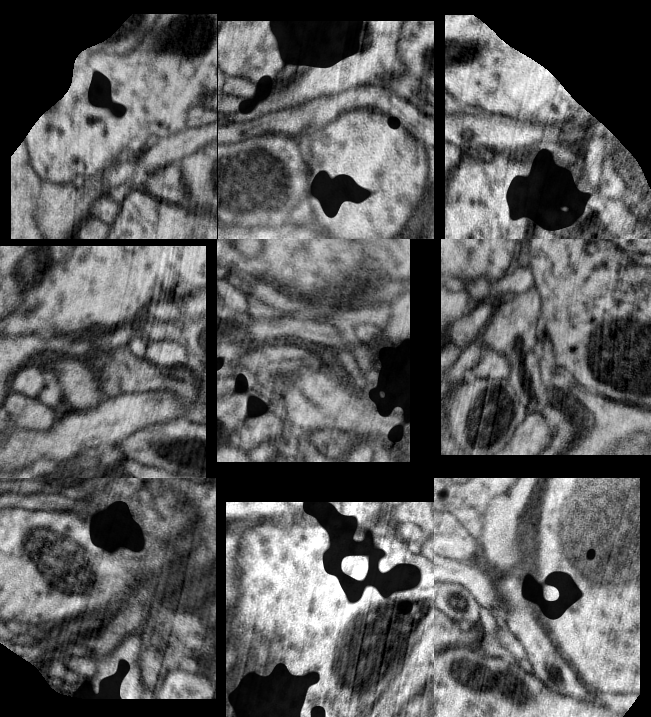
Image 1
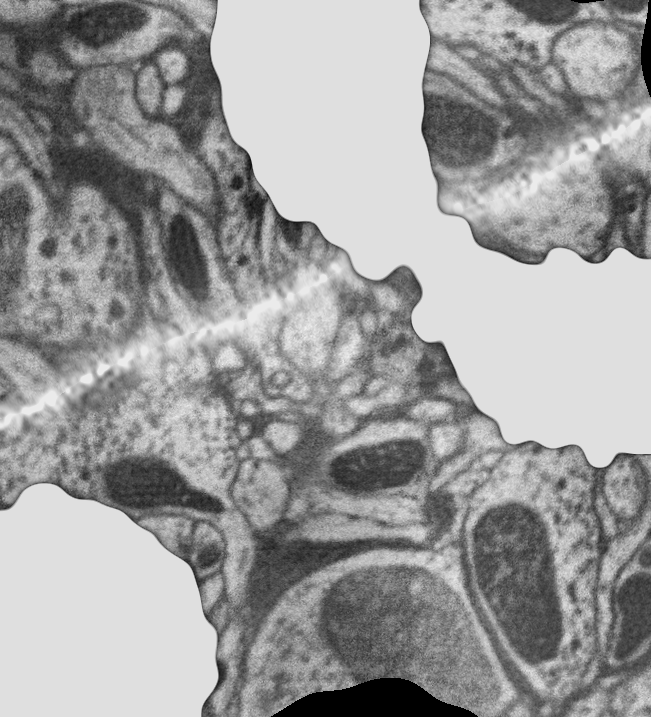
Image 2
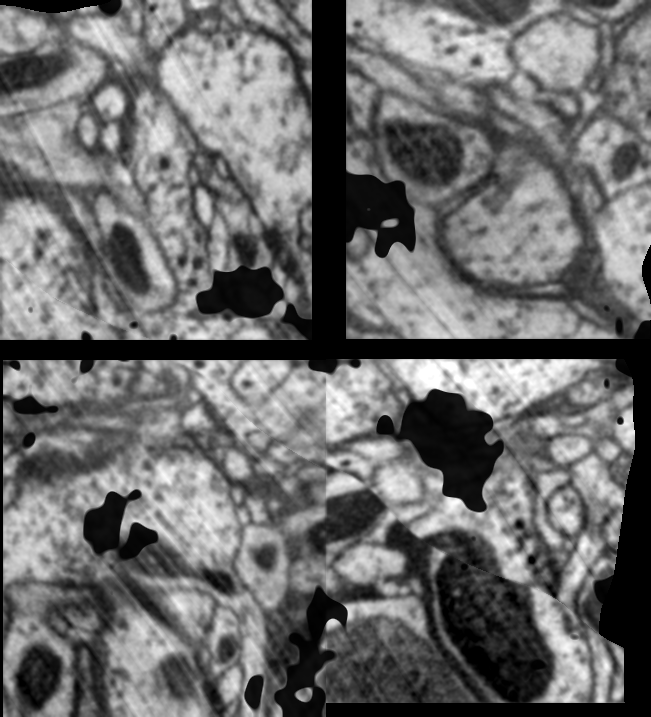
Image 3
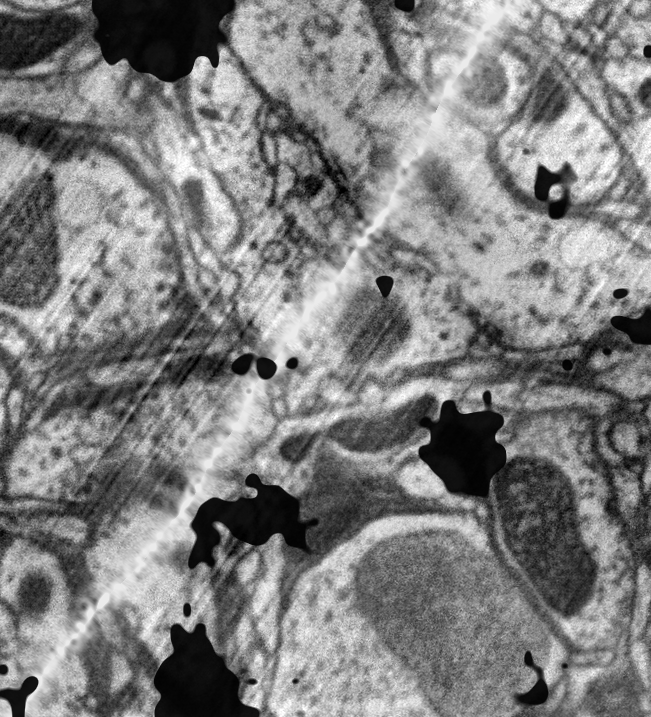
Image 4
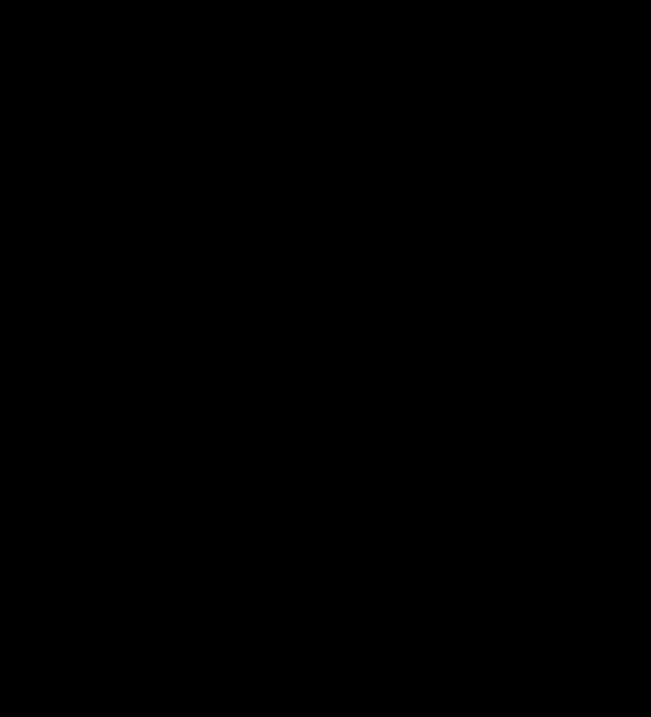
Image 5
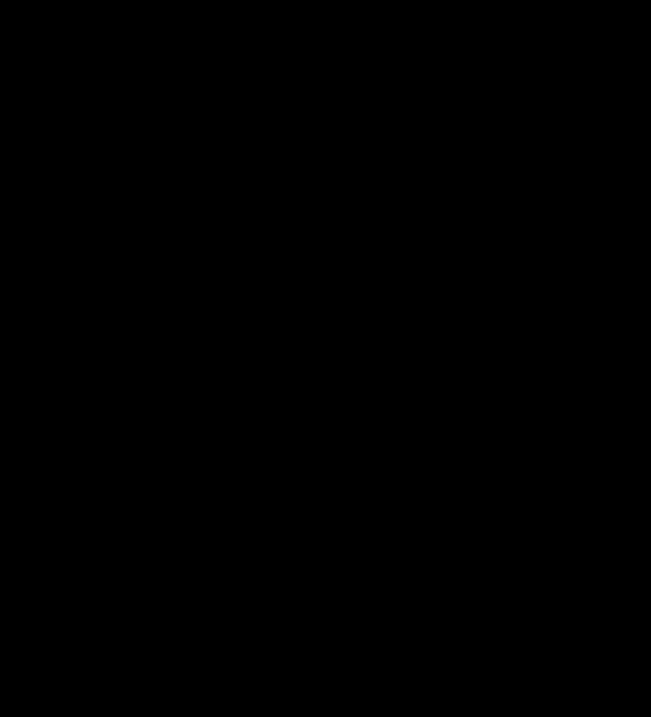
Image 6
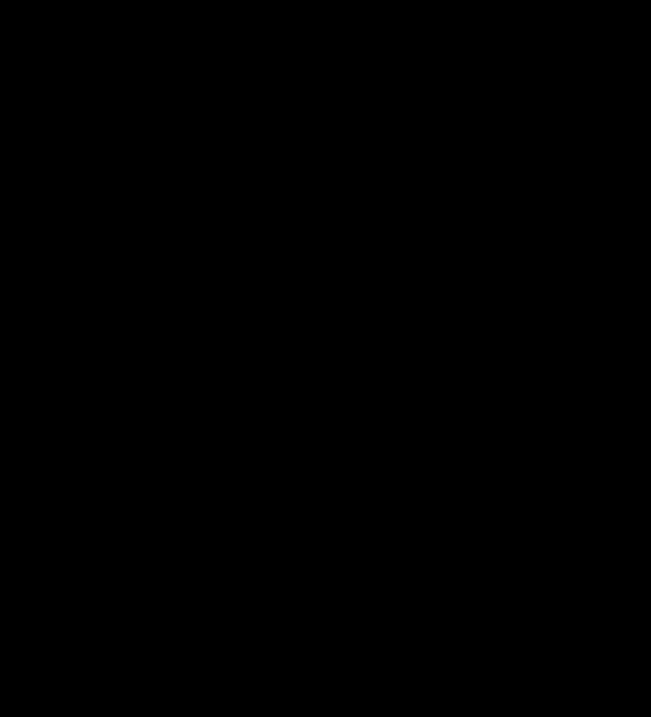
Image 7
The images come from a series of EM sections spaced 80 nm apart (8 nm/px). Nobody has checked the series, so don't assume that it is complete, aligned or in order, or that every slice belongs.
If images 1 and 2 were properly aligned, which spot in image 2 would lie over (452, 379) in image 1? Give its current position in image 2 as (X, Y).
(397, 404)

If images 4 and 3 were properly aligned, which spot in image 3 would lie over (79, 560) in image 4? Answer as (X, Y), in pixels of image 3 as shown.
(80, 641)

